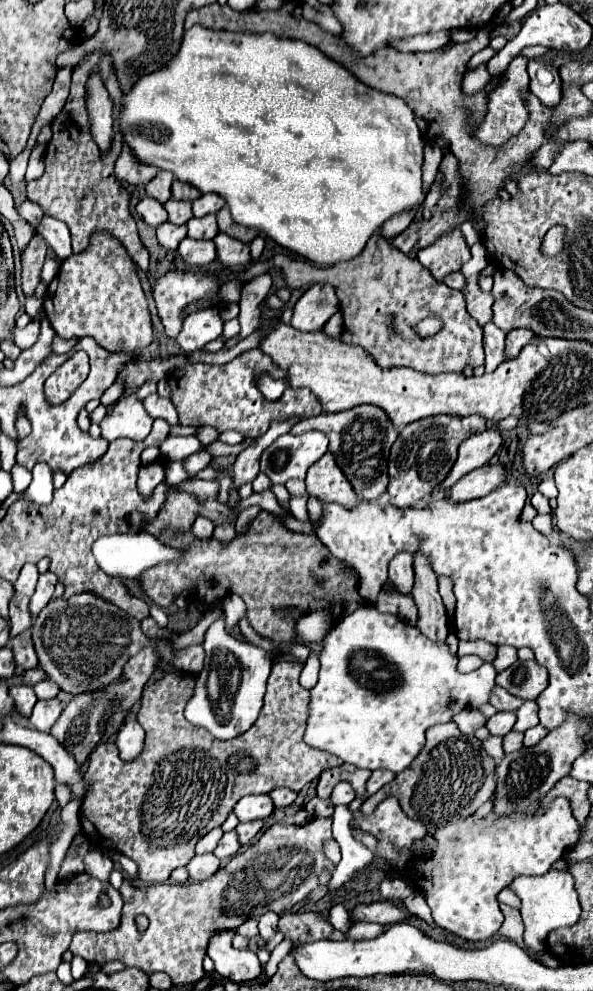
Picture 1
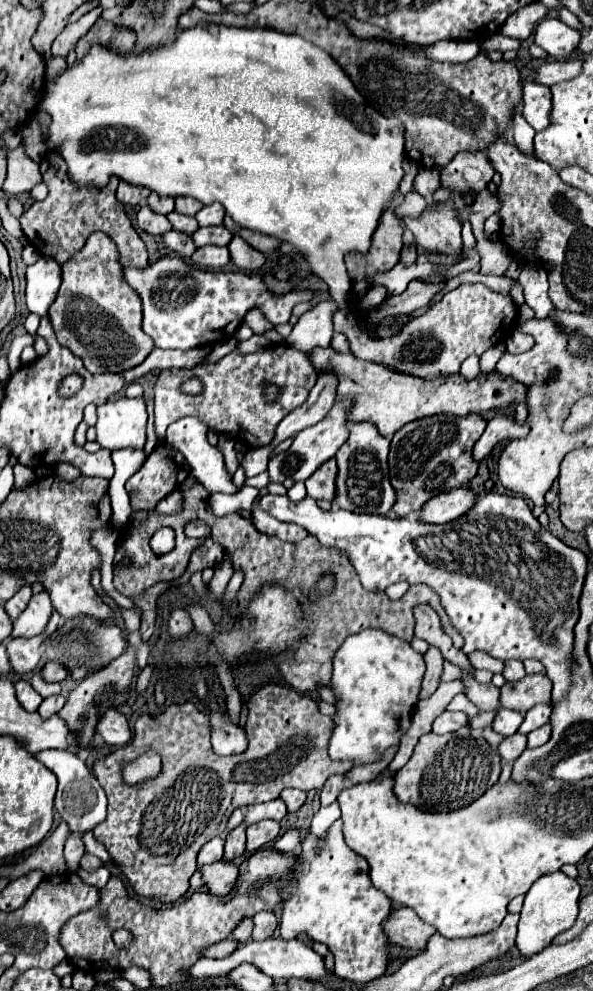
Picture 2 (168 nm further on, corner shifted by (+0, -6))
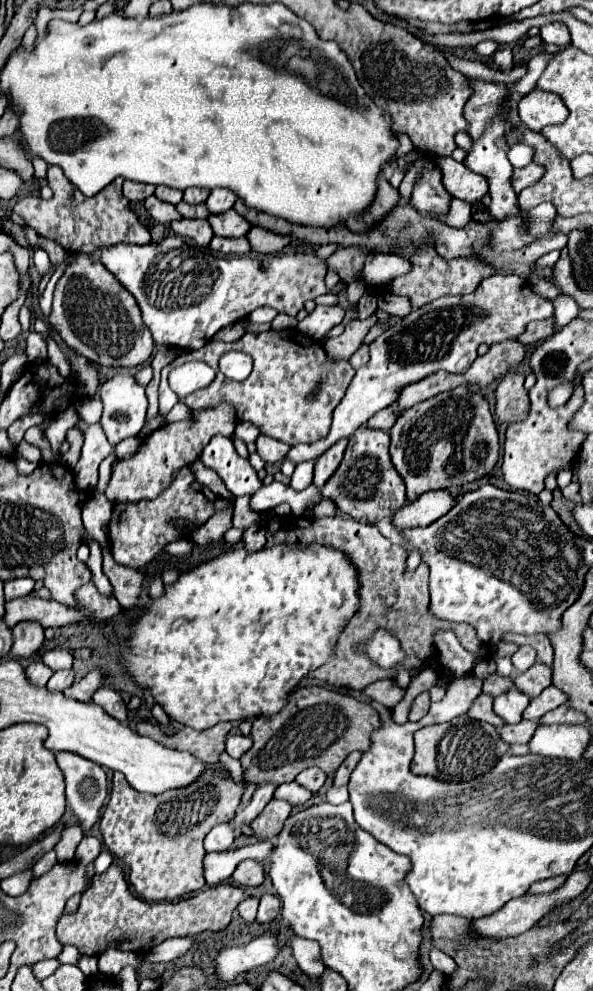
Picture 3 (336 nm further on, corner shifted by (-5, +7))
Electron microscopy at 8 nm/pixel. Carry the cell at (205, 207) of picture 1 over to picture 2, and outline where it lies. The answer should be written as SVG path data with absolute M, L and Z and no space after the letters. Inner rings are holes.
M219 203L205 205L205 207L195 215L195 219L199 221L199 225L201 225L201 227L221 225L221 223L223 223L223 217L225 217L225 209L223 209Z

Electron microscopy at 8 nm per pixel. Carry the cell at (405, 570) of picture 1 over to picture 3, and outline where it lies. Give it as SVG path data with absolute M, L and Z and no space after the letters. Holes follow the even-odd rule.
M438 632L436 634L436 648L438 648L438 656L440 656L440 664L442 664L442 678L440 678L440 686L448 686L452 680L464 678L464 676L472 676L472 668L474 668L474 654L470 654L468 650L464 650L456 636L452 632Z

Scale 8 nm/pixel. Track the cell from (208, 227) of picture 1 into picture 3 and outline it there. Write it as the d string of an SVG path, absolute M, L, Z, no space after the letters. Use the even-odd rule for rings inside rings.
M228 210L228 212L222 212L222 214L210 216L208 222L210 222L214 234L224 236L224 238L246 236L248 230L252 228L252 224L246 218L242 218L236 210Z

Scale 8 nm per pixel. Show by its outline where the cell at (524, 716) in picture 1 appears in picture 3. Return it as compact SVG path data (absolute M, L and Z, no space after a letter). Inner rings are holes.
M550 686L550 688L546 688L540 696L536 696L536 698L530 700L528 708L524 710L524 718L526 718L526 720L540 720L546 712L558 708L558 706L564 704L564 702L568 702L568 700L566 700L566 692L562 692L560 688Z

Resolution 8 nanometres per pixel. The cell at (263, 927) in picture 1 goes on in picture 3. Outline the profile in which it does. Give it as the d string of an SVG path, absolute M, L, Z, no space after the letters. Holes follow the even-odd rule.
M264 894L260 898L260 908L258 908L258 922L272 922L280 912L280 900L272 894Z

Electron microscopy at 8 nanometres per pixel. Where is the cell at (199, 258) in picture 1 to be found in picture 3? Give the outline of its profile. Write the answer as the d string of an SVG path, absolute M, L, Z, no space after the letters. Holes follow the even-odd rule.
M220 236L212 238L210 248L224 254L248 254L252 250L248 238L220 238Z

